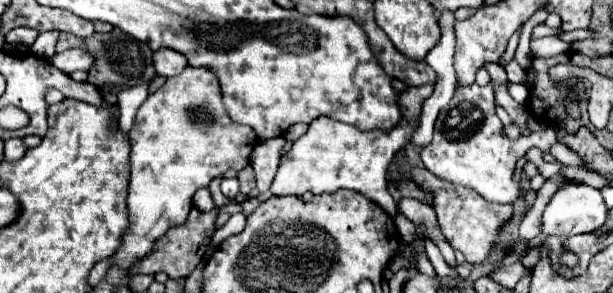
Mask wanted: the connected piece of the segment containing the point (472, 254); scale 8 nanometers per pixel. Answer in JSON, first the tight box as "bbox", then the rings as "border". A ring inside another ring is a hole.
{"bbox":[411,168,513,264],"border":[[[415,168],[411,178],[433,196],[433,208],[437,212],[437,220],[445,240],[451,244],[453,250],[463,252],[469,264],[483,264],[487,254],[495,248],[497,232],[503,228],[505,222],[513,218],[513,206],[509,204],[495,204],[487,202],[483,196],[473,192],[473,188],[465,188],[459,184],[449,184],[445,180],[437,180],[437,176],[429,174],[429,170]]]}

